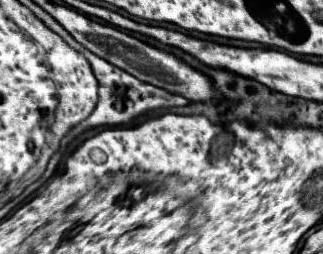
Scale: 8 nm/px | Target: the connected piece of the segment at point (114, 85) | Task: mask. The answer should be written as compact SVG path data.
M68 41L68 43L70 43L74 49L78 49L78 51L88 59L88 63L92 65L94 75L96 75L96 79L98 79L98 83L100 83L100 101L98 101L96 109L92 111L92 115L90 115L84 123L76 125L76 129L72 129L72 131L62 139L60 151L52 157L52 161L49 161L47 165L44 173L44 181L52 177L54 172L56 173L62 159L62 149L64 149L74 137L78 137L80 133L84 133L86 129L92 129L92 127L106 127L106 125L108 125L108 127L118 127L118 125L126 125L126 123L130 123L132 119L136 119L136 117L140 117L140 115L144 115L144 113L156 111L156 109L170 109L170 107L188 105L188 101L186 101L184 97L172 95L172 93L168 93L168 91L164 91L164 89L158 89L158 87L154 87L154 85L148 85L148 83L138 81L136 77L124 73L122 69L118 69L118 67L110 65L108 61L100 59L98 55L90 53L90 51L88 51L84 45L80 45L78 41Z

